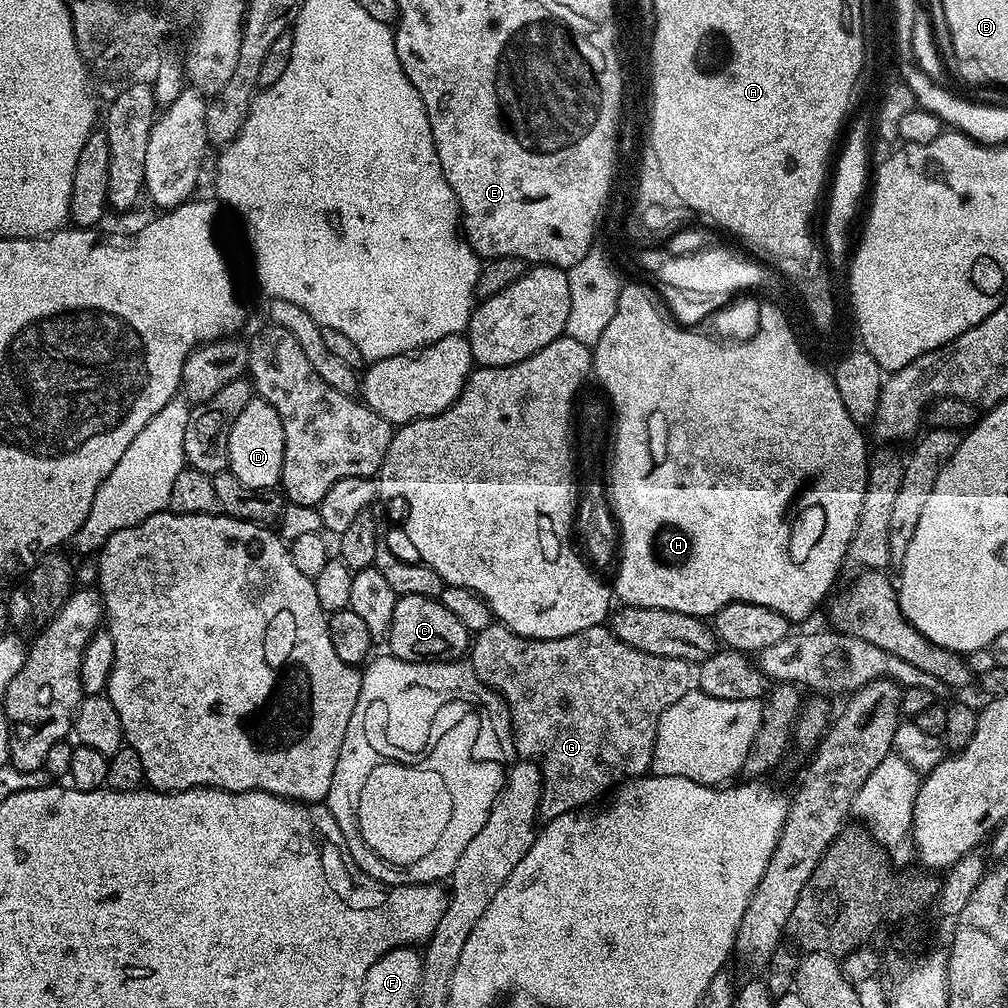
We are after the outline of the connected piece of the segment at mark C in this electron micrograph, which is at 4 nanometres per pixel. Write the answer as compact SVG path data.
M410 594L397 599L394 606L394 618L386 637L387 651L400 660L426 660L437 658L460 658L469 651L470 633L439 599L431 596Z

